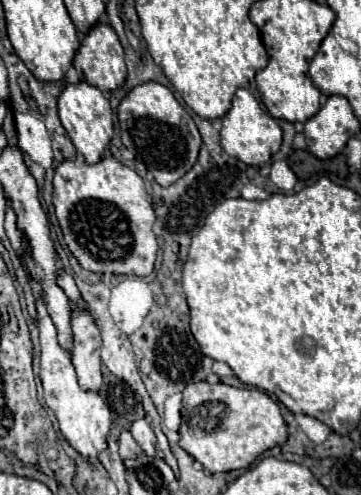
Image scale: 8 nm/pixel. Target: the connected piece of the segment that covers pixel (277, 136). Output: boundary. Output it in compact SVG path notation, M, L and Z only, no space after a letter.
M237 88L235 96L233 96L233 104L231 110L223 116L223 128L221 128L221 146L227 154L239 158L241 162L261 168L265 162L271 160L271 156L279 150L281 146L281 136L283 130L281 126L259 106L259 102L255 100L255 96L245 90L245 88Z

